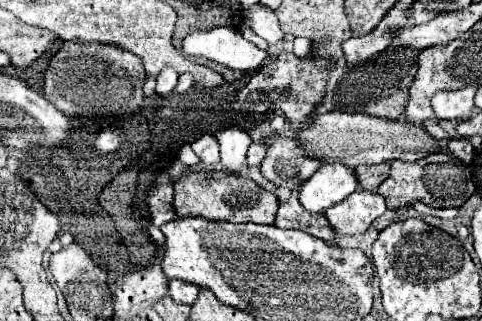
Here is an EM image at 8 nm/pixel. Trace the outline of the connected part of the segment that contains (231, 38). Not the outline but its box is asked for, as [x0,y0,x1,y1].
[183,27,267,71]

